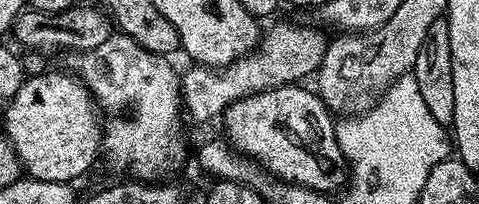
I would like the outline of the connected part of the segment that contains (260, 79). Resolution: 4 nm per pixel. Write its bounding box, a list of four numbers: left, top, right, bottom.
[180,21,328,121]

